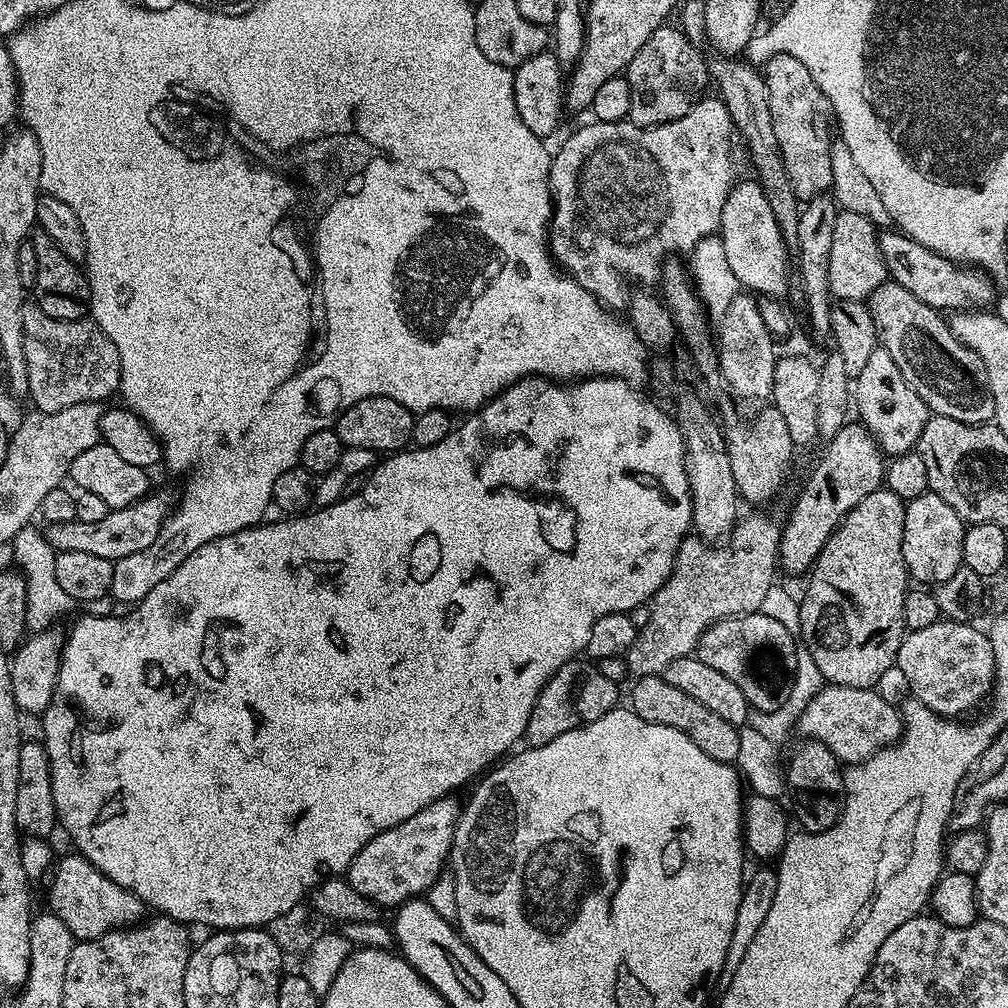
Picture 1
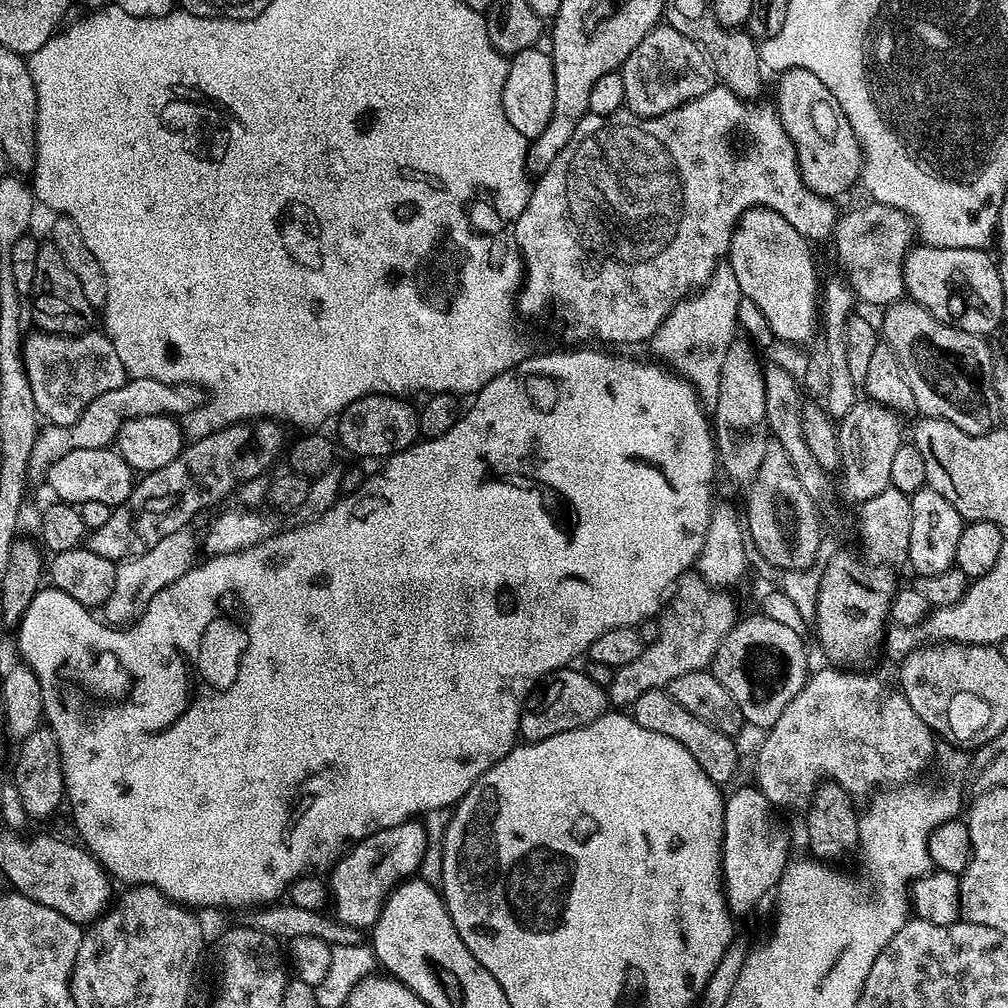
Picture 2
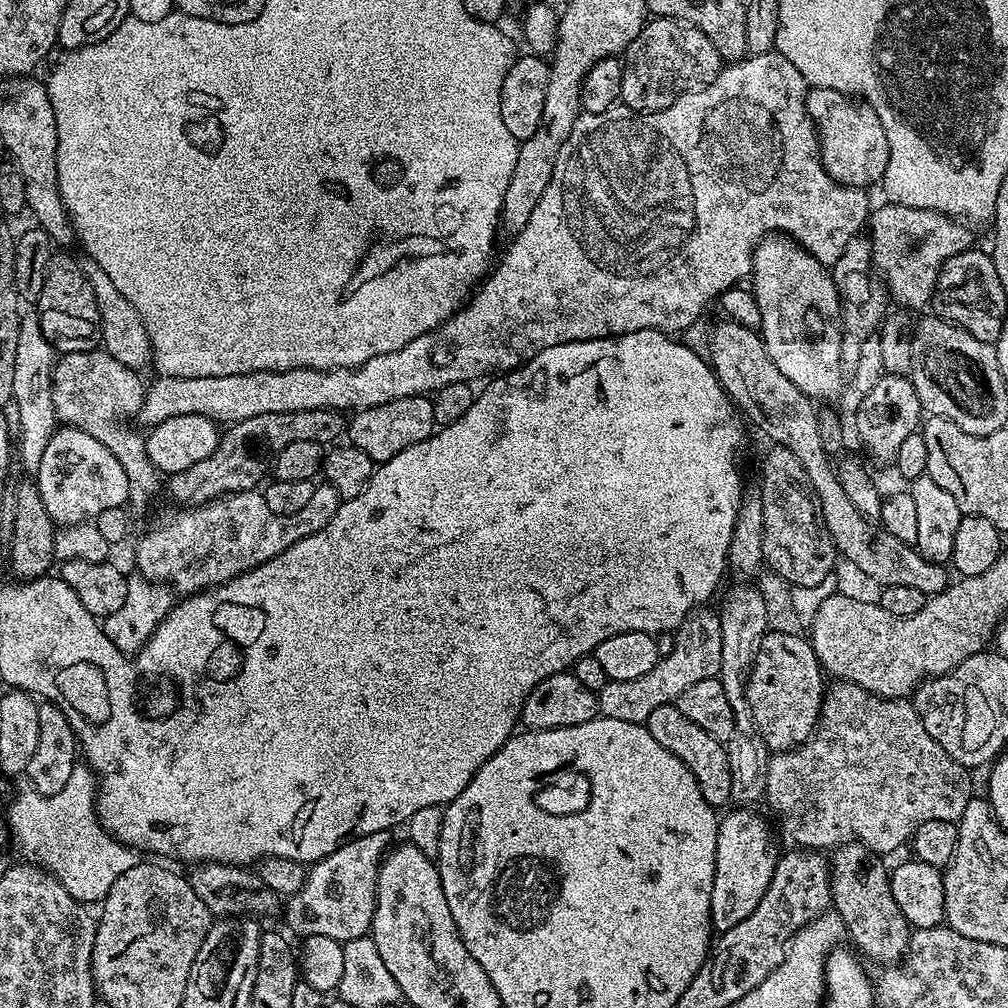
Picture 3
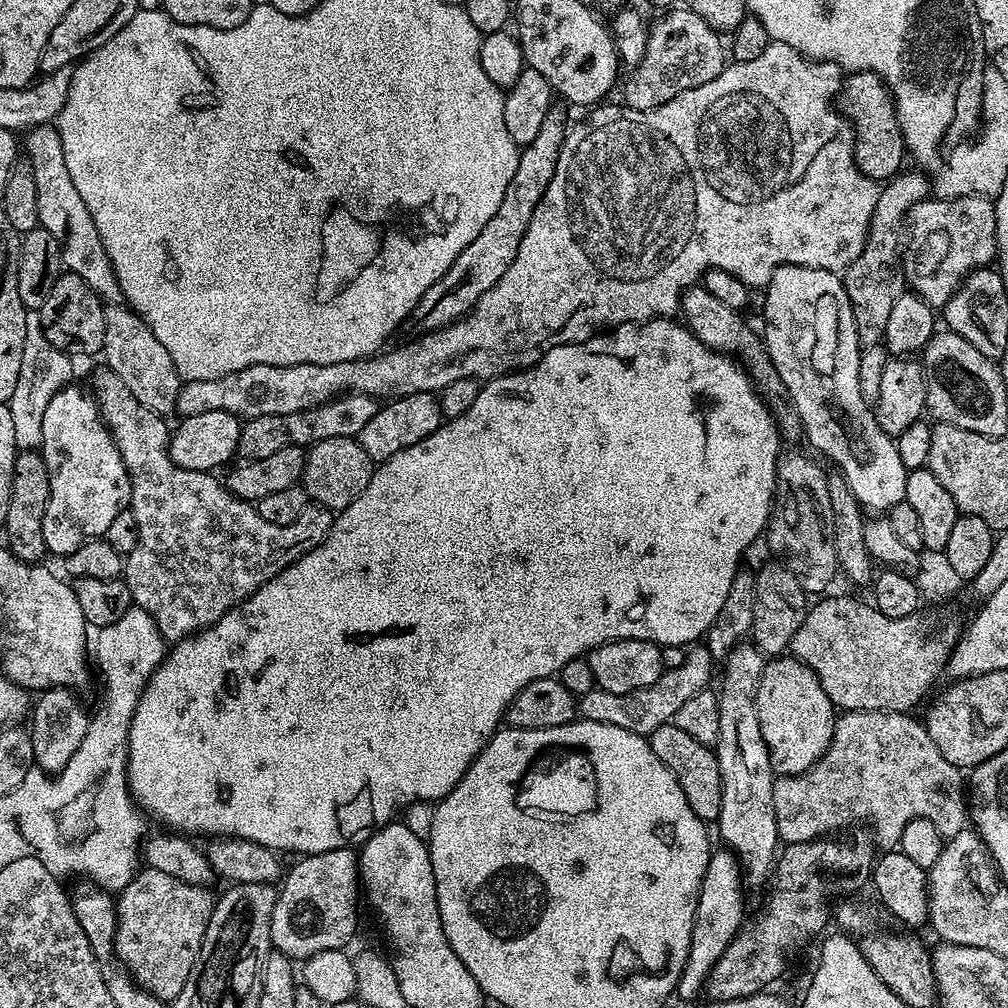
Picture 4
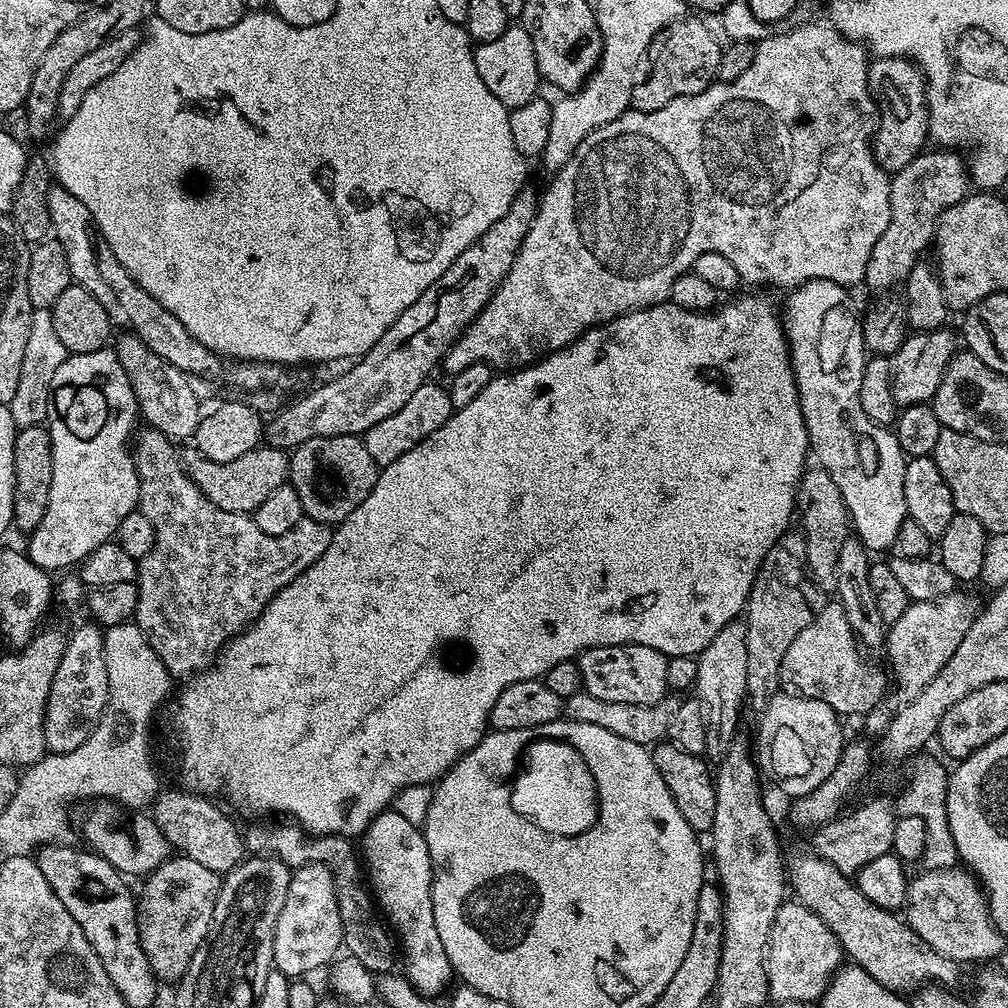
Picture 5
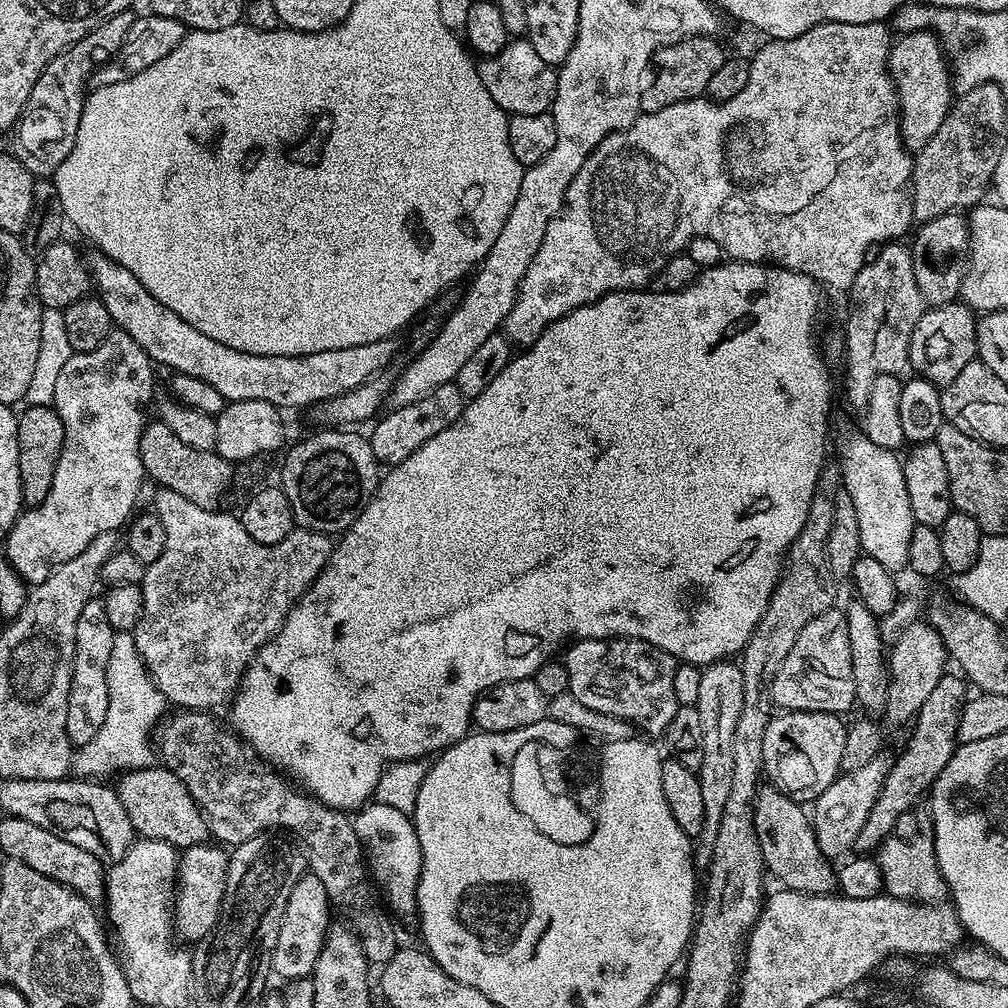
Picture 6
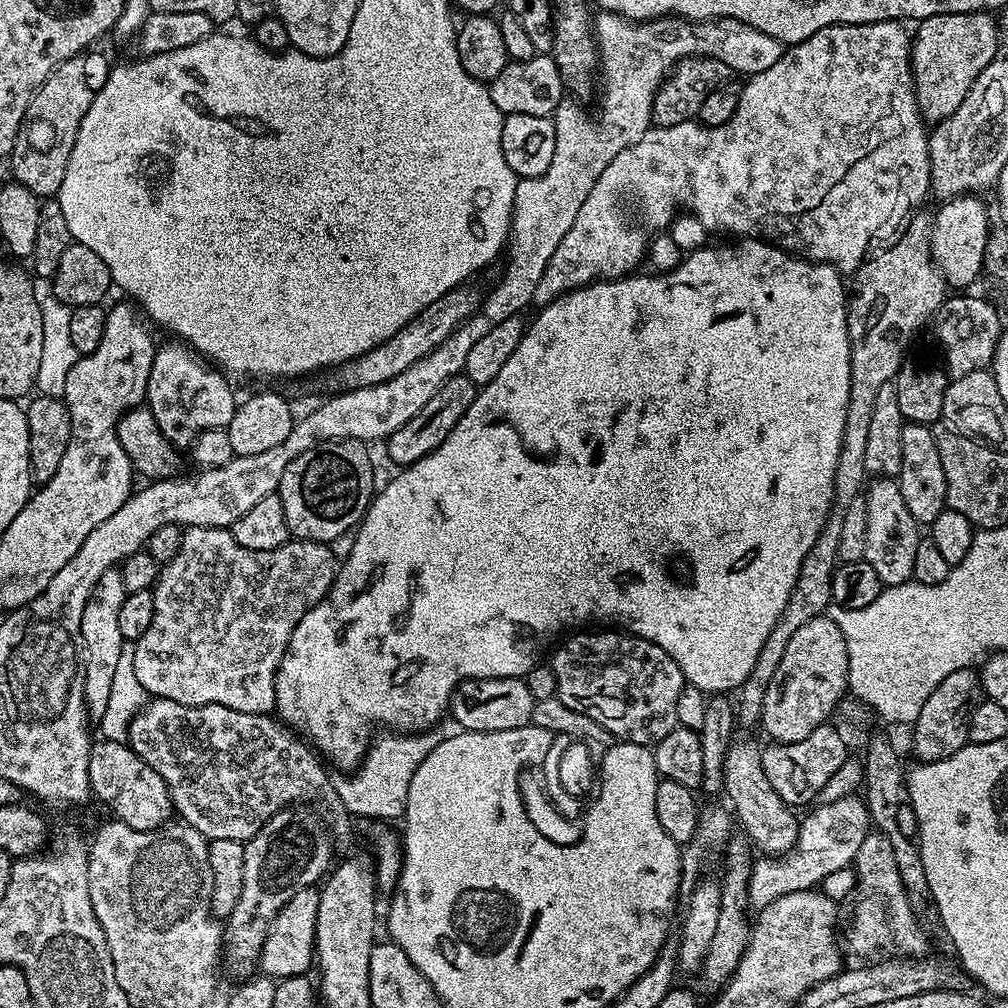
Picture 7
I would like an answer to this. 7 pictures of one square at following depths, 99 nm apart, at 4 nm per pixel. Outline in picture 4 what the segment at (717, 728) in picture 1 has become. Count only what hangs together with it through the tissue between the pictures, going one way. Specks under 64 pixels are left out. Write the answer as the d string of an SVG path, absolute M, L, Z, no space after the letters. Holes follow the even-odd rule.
M675 722L658 726L652 735L647 737L648 745L658 754L658 758L678 778L682 786L682 794L686 794L686 802L690 802L690 810L698 814L705 822L716 822L722 810L722 774L718 770L718 758L709 745L698 742L686 730L678 730Z

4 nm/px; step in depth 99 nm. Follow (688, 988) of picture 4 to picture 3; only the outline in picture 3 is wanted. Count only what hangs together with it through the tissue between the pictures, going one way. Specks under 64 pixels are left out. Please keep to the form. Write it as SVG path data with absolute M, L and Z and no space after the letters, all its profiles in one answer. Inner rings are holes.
M734 808L717 823L714 885L711 886L711 922L717 933L725 932L754 912L773 877L778 856L774 854L767 826L752 811Z

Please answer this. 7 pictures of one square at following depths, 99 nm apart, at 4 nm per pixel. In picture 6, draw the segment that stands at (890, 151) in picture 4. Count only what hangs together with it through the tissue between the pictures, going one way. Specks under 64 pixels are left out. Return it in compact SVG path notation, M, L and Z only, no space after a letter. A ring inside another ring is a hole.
M931 30L903 33L888 55L888 73L900 103L900 137L909 153L918 153L938 134L938 126L942 126L954 103L950 65L936 33Z

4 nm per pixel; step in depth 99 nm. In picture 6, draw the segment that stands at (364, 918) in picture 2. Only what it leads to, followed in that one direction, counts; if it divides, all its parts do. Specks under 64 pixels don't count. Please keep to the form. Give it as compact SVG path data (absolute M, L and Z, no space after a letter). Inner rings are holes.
M305 874L298 886L290 890L290 902L286 902L286 910L278 930L278 942L272 955L272 972L280 975L281 981L287 982L312 975L314 962L318 962L318 954L328 933L328 908L330 909L330 901L326 886L322 886L316 876Z

